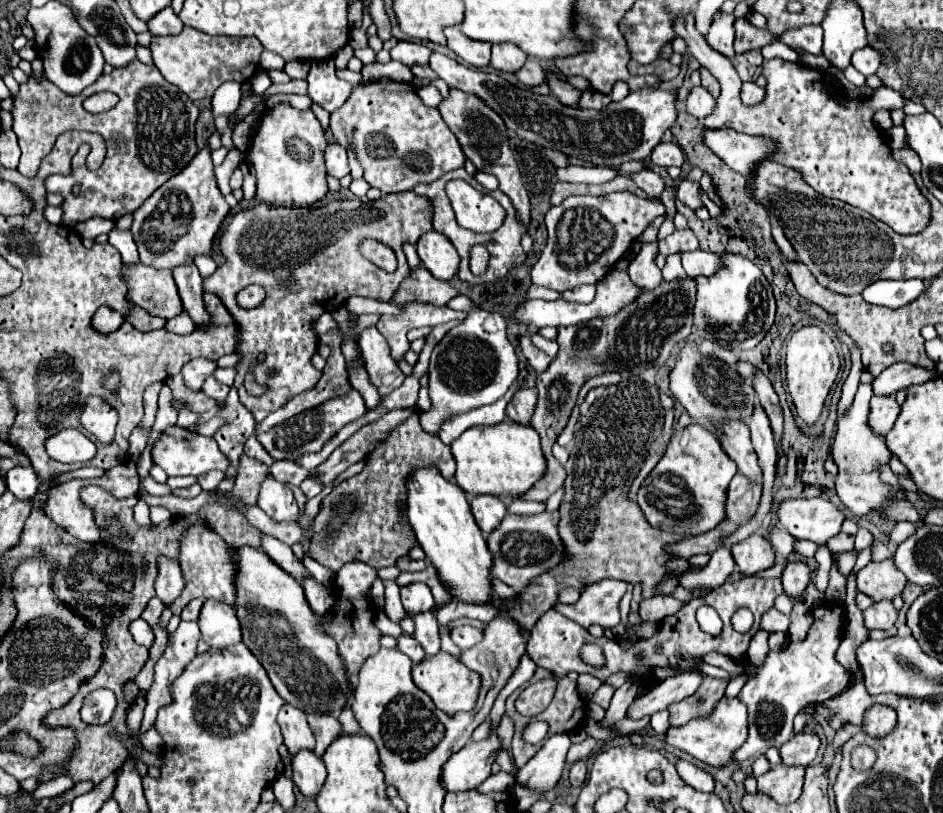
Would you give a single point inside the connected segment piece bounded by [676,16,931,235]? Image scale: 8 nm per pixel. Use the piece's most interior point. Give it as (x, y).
(827, 136)

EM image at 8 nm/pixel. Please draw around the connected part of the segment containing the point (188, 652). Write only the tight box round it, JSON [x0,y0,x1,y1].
[140,622,200,732]

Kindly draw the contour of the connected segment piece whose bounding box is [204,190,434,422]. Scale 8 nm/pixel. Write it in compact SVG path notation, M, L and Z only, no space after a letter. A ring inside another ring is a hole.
M408 190L392 196L386 194L378 202L342 200L310 208L256 204L228 218L226 230L220 238L220 250L226 256L226 264L204 280L204 292L216 292L232 316L240 320L240 328L244 328L244 340L240 340L242 360L236 364L240 376L236 376L234 386L238 388L240 402L254 414L256 422L262 422L270 412L284 406L296 394L314 388L320 380L320 372L310 362L318 346L312 320L320 316L320 312L340 308L350 296L390 302L398 284L410 270L402 244L404 240L416 244L420 234L432 230L432 216L432 202L426 196ZM362 238L374 238L388 244L396 252L398 270L388 274L374 262L366 260L358 252L358 242ZM286 276L296 278L292 288L280 286L280 280ZM250 284L262 286L266 298L260 306L248 310L238 304L236 296ZM260 352L266 352L264 362L254 362ZM266 368L276 368L278 374L266 378ZM248 374L252 374L258 384L266 386L264 394L250 396L246 392L244 380Z

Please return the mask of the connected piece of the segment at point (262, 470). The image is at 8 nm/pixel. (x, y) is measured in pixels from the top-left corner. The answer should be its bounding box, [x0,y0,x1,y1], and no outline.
[226,454,266,504]

